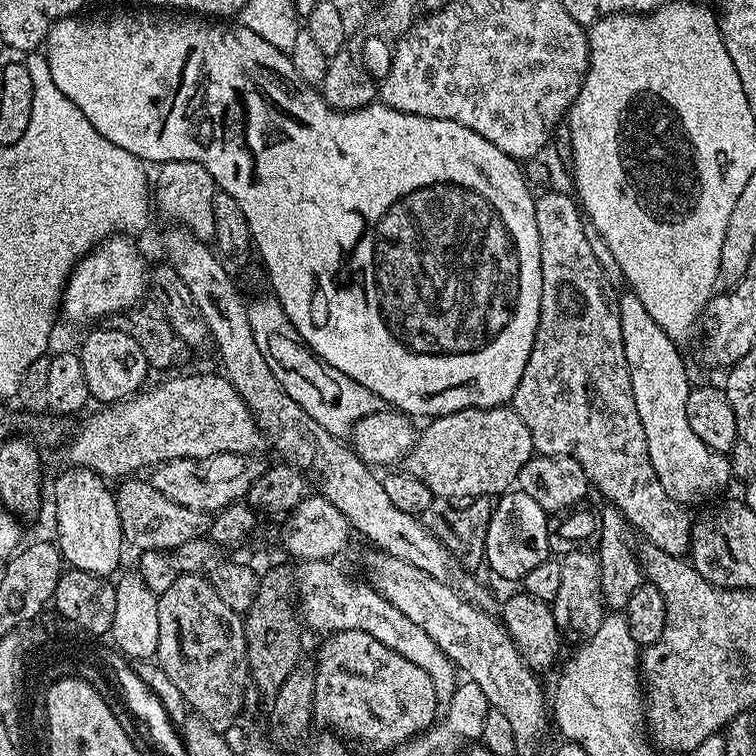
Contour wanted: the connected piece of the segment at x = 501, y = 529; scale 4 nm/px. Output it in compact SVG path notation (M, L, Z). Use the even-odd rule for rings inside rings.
M509 490L503 493L503 495L495 501L492 509L490 526L486 534L486 546L484 547L484 560L486 564L492 567L493 574L501 576L504 580L516 580L516 582L520 582L523 581L526 574L530 574L530 570L534 570L534 566L538 566L538 562L549 559L549 523L549 513L544 512L542 506L538 506L538 502L534 502L534 498L530 498L530 494L519 490Z

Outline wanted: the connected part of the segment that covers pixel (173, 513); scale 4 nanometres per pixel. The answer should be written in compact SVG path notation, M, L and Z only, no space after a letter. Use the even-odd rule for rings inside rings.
M140 478L121 479L120 489L117 487L114 492L125 545L132 547L133 544L137 553L146 550L171 553L182 546L182 542L194 542L207 537L209 513L190 510L190 506L178 506L178 502L170 502L170 498L166 498L166 494L159 492L147 479L136 479Z

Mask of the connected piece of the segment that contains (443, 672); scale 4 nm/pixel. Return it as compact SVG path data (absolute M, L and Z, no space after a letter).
M306 560L295 569L294 592L298 597L298 615L301 621L307 627L309 624L316 632L324 632L323 634L362 630L362 634L378 638L378 642L382 642L382 646L390 646L394 654L402 654L402 658L414 662L414 666L422 666L422 670L430 674L430 682L434 682L437 701L447 706L456 693L458 669L440 649L438 642L434 642L426 630L410 622L410 618L406 618L398 606L381 596L371 583L358 584L346 573L339 572L334 565L327 560Z

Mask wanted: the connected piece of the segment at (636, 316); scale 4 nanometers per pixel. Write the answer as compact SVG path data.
M631 290L625 291L624 297L619 297L620 321L622 322L622 342L626 350L626 366L630 370L630 386L634 394L634 406L638 406L638 418L642 418L642 430L646 430L646 450L650 450L650 466L654 466L654 474L658 474L658 482L662 482L662 487L670 498L674 498L678 503L685 506L692 504L703 505L711 501L711 496L716 496L731 480L734 480L731 459L725 453L715 452L694 434L690 426L690 418L686 418L686 402L690 391L688 384L688 368L684 365L684 360L680 357L677 341L671 340L650 318L646 306L638 302L638 298Z

